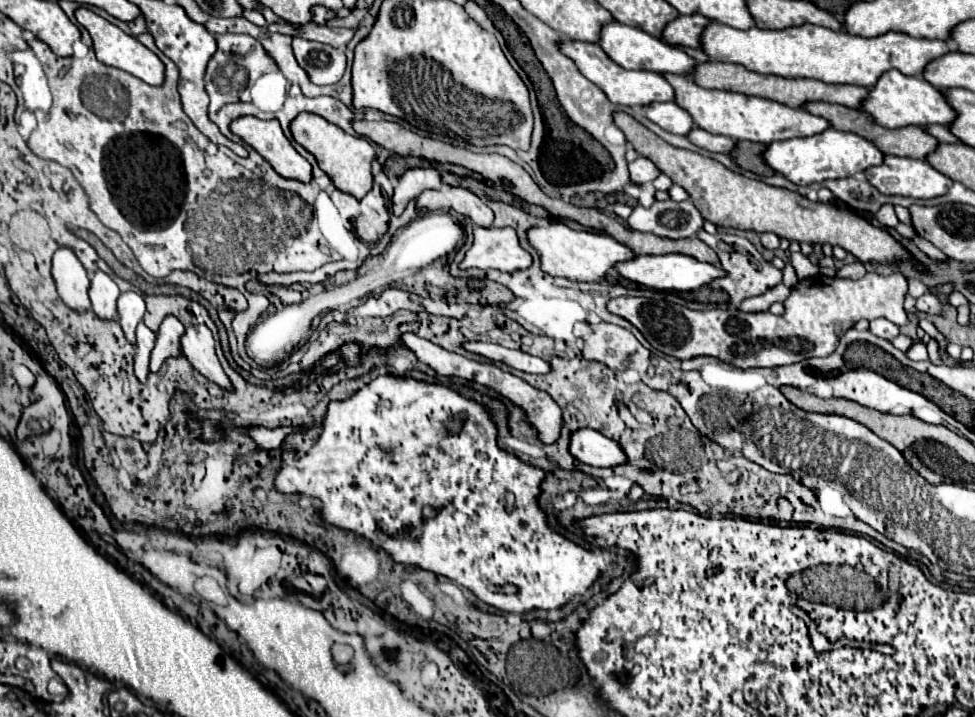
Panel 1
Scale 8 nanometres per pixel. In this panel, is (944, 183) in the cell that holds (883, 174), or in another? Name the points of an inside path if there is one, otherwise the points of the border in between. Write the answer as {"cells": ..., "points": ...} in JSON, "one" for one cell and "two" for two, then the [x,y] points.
{"cells":"one","points":[[925,181]]}

